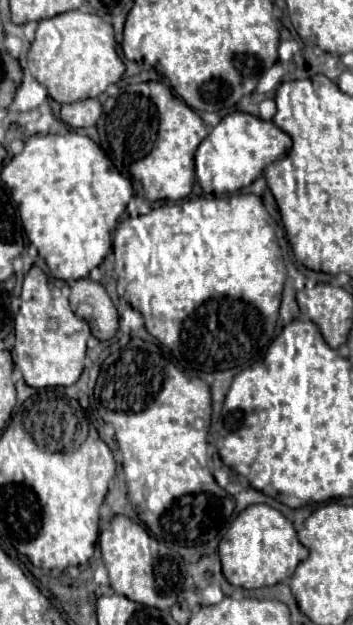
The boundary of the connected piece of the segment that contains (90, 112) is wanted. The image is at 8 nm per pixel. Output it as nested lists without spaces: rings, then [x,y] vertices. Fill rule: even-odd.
[[[87,98],[87,100],[73,102],[73,104],[65,104],[65,106],[61,106],[59,116],[65,124],[69,124],[73,128],[95,126],[101,116],[101,102],[97,98]]]

